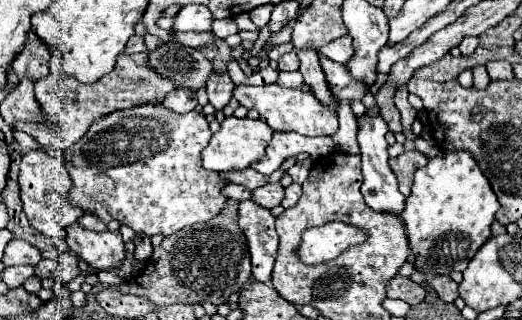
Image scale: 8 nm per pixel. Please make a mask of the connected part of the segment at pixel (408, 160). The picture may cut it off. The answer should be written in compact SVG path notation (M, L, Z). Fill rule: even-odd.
M418 150L402 152L400 156L390 158L390 166L394 168L394 174L398 176L400 192L404 196L410 196L410 188L412 188L412 182L414 182L414 172L418 168L422 168L424 164L428 164L428 158Z

